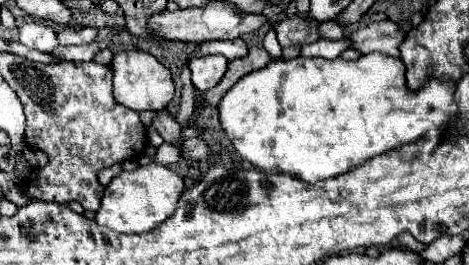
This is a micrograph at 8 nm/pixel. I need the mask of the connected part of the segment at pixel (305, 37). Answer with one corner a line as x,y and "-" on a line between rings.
296,17
296,19
284,19
282,23
276,25
276,35
282,47
288,45
308,45
320,39
318,35
318,21
316,19
304,19
304,17

